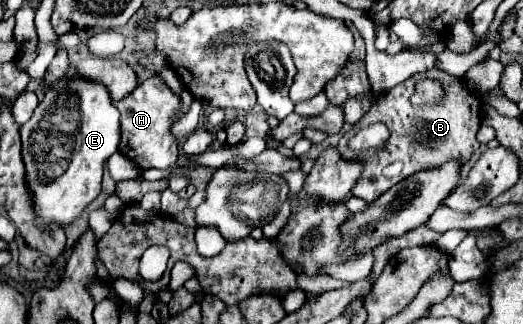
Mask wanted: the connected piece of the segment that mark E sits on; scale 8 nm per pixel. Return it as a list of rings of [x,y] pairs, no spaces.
[[[65,76],[51,86],[19,134],[39,230],[69,226],[101,194],[105,160],[119,146],[119,110],[101,84]]]

